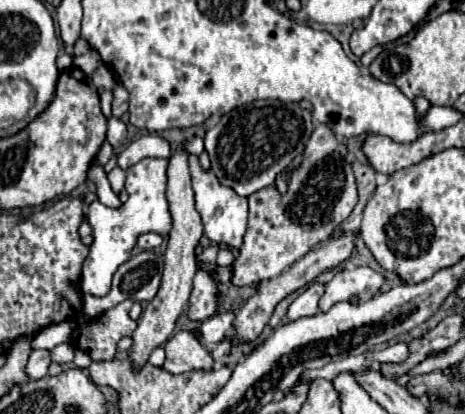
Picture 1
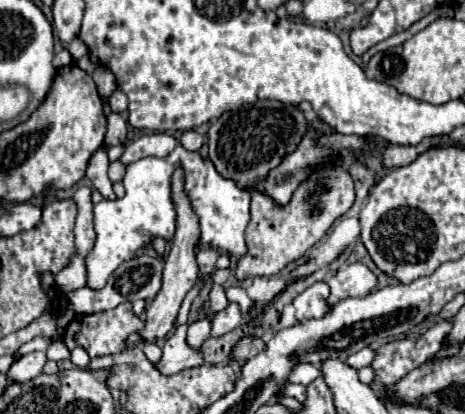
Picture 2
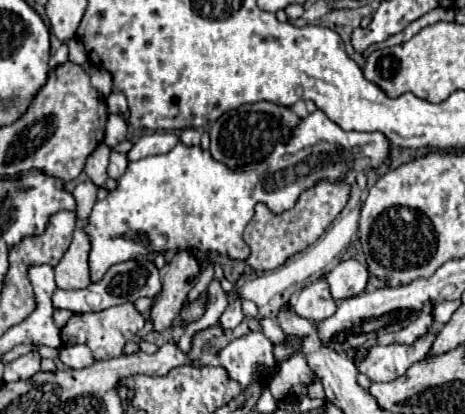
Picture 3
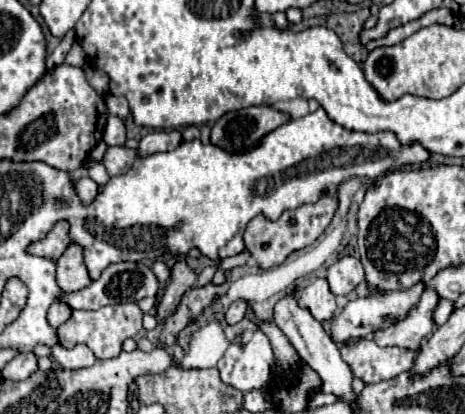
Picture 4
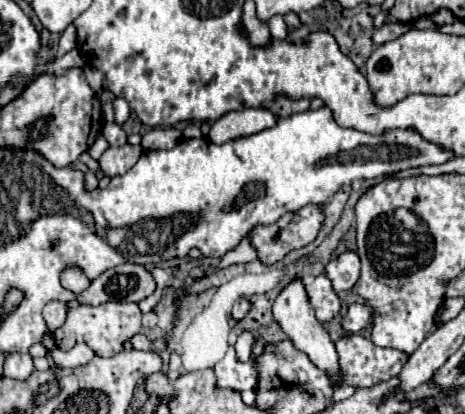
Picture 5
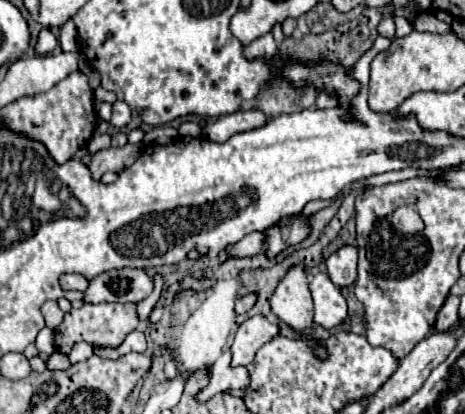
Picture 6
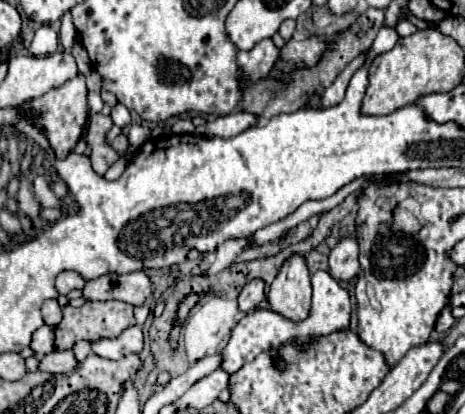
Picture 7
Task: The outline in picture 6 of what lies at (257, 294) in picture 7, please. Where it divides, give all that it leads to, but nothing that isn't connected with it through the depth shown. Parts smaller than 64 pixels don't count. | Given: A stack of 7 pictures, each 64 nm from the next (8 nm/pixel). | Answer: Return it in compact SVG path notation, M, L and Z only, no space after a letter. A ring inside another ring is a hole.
M248 294L248 296L240 296L238 300L236 300L236 314L246 314L252 306L254 306L254 302L256 302L256 294Z

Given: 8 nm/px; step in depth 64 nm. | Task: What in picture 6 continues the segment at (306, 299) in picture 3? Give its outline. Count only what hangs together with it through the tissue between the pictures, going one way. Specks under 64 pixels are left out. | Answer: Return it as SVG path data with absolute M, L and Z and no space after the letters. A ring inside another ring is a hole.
M326 274L310 278L310 292L314 300L314 322L324 328L334 328L348 316L346 300L342 292L332 284Z

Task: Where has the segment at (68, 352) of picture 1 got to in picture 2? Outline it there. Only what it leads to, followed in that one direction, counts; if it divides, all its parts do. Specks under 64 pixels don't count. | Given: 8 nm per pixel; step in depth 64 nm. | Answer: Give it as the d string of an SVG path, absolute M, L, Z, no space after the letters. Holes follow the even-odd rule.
M56 340L56 342L52 342L50 348L46 350L46 356L48 356L48 360L60 362L60 360L68 360L68 358L70 358L70 350L68 350L68 346L66 346L62 340Z

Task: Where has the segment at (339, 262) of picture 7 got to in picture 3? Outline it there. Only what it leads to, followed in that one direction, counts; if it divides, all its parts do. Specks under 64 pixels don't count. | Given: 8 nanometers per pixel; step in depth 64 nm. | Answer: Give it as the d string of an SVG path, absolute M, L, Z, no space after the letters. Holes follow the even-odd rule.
M358 260L340 262L334 270L326 274L326 282L330 284L330 292L334 300L350 298L350 294L362 294L370 280L370 272Z

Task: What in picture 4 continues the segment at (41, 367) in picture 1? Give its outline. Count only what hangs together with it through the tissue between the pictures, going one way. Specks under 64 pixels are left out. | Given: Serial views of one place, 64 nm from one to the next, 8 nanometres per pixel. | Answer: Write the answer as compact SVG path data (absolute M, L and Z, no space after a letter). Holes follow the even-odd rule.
M26 352L26 354L18 354L14 360L10 360L4 366L2 376L10 378L10 380L26 380L36 370L38 370L38 358L34 356L34 352Z

